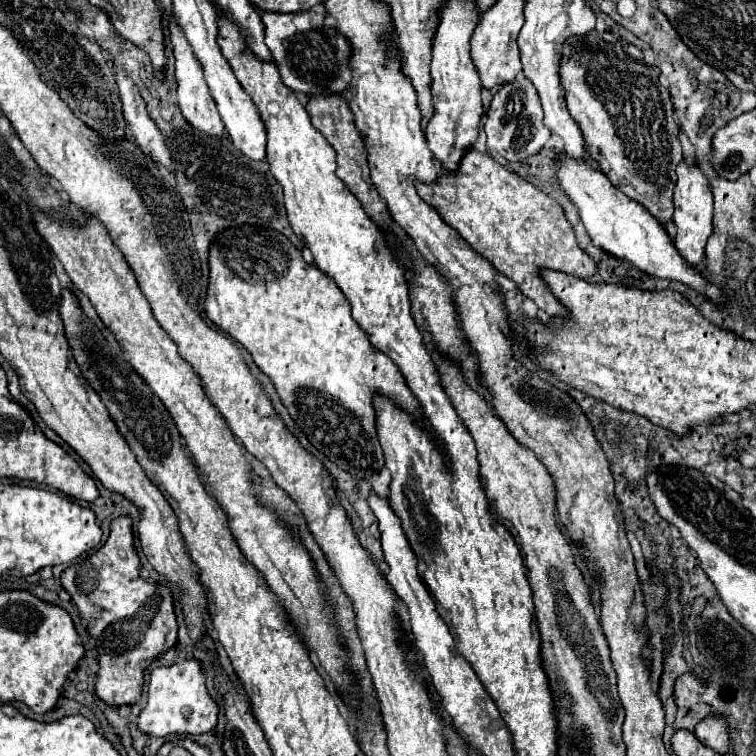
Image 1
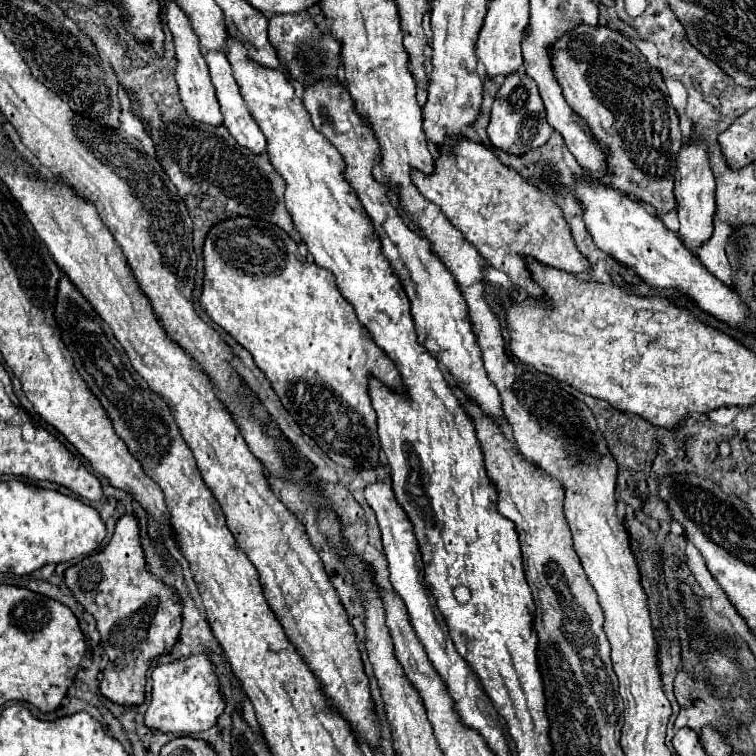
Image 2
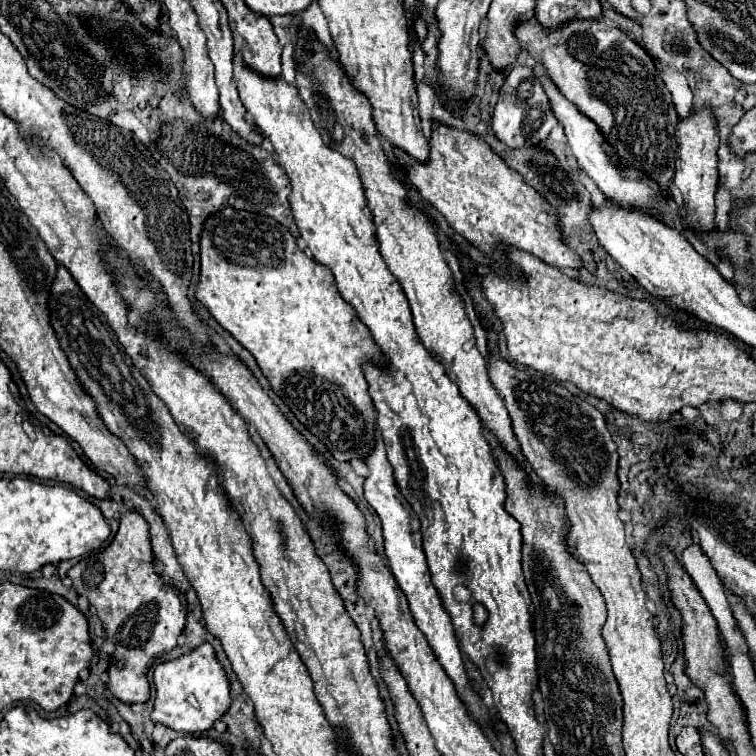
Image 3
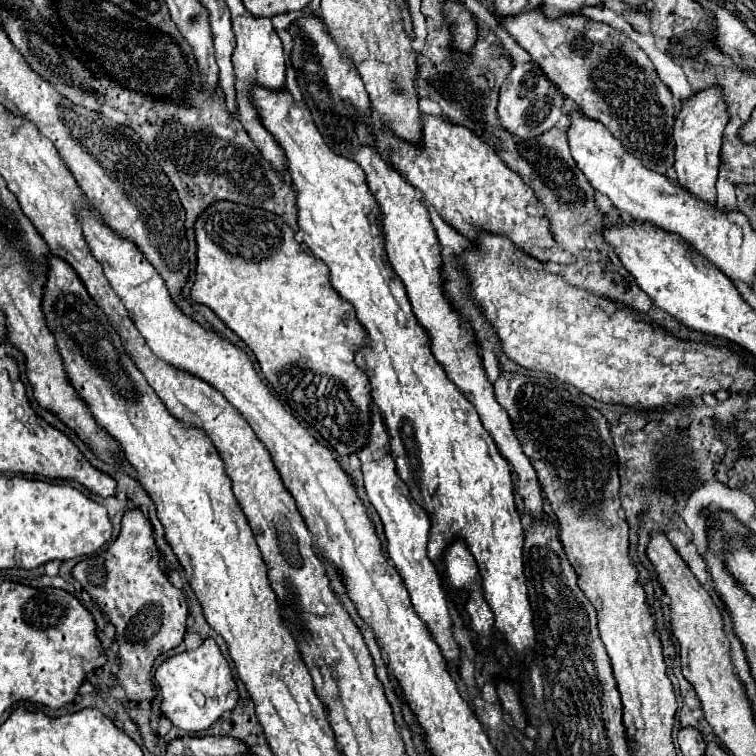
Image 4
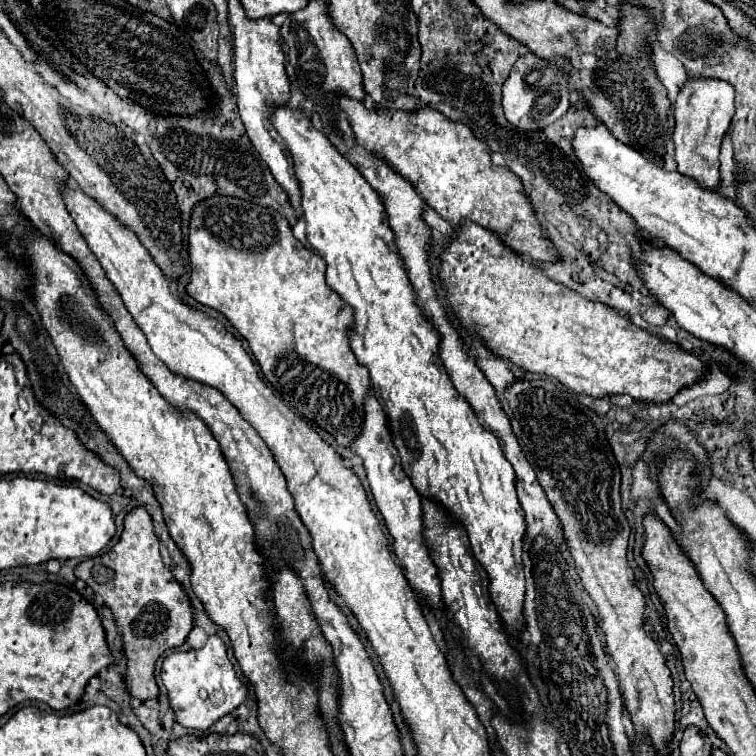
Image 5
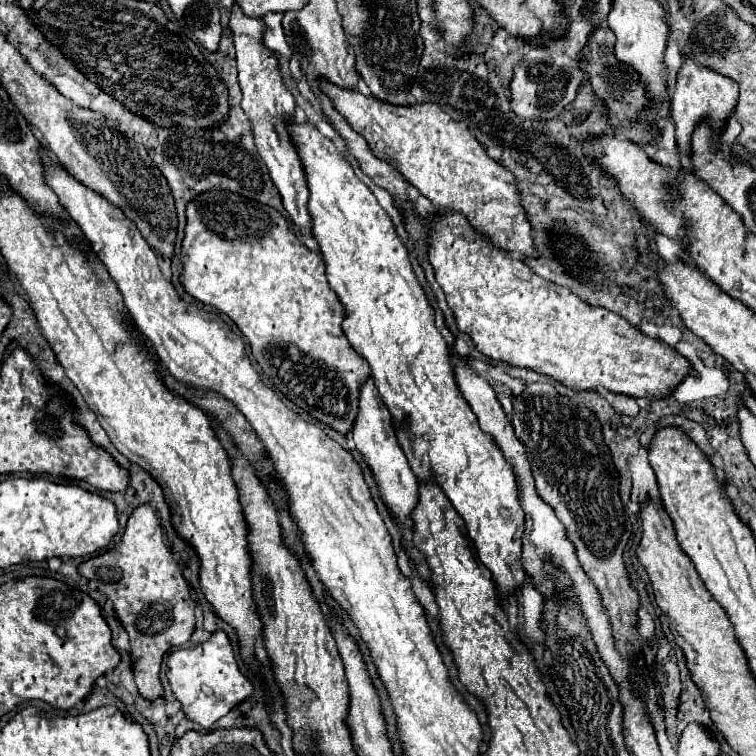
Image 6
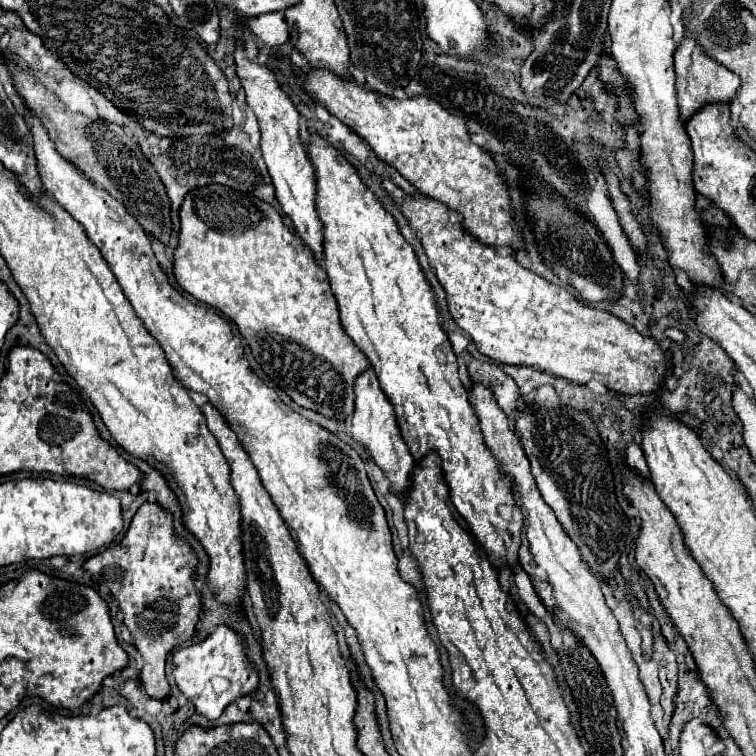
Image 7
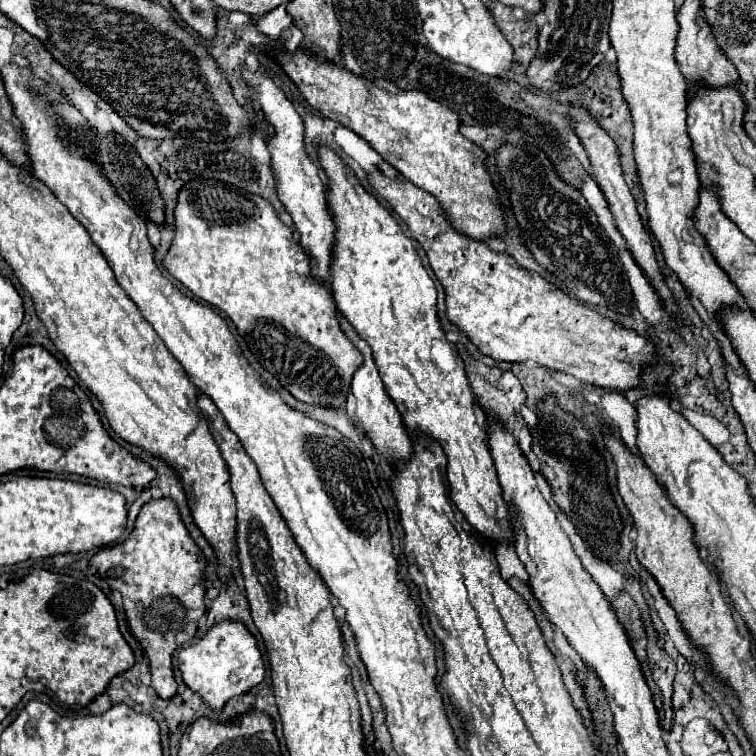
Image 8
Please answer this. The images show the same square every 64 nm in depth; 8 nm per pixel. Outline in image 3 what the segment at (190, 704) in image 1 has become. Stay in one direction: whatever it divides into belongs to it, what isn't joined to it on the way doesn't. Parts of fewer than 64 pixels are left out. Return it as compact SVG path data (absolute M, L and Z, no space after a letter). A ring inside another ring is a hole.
M202 642L198 648L176 660L158 664L154 668L154 684L156 684L156 702L152 720L162 722L164 726L178 732L188 734L206 732L232 706L230 680L226 676L224 666L218 662L214 646L210 642Z

